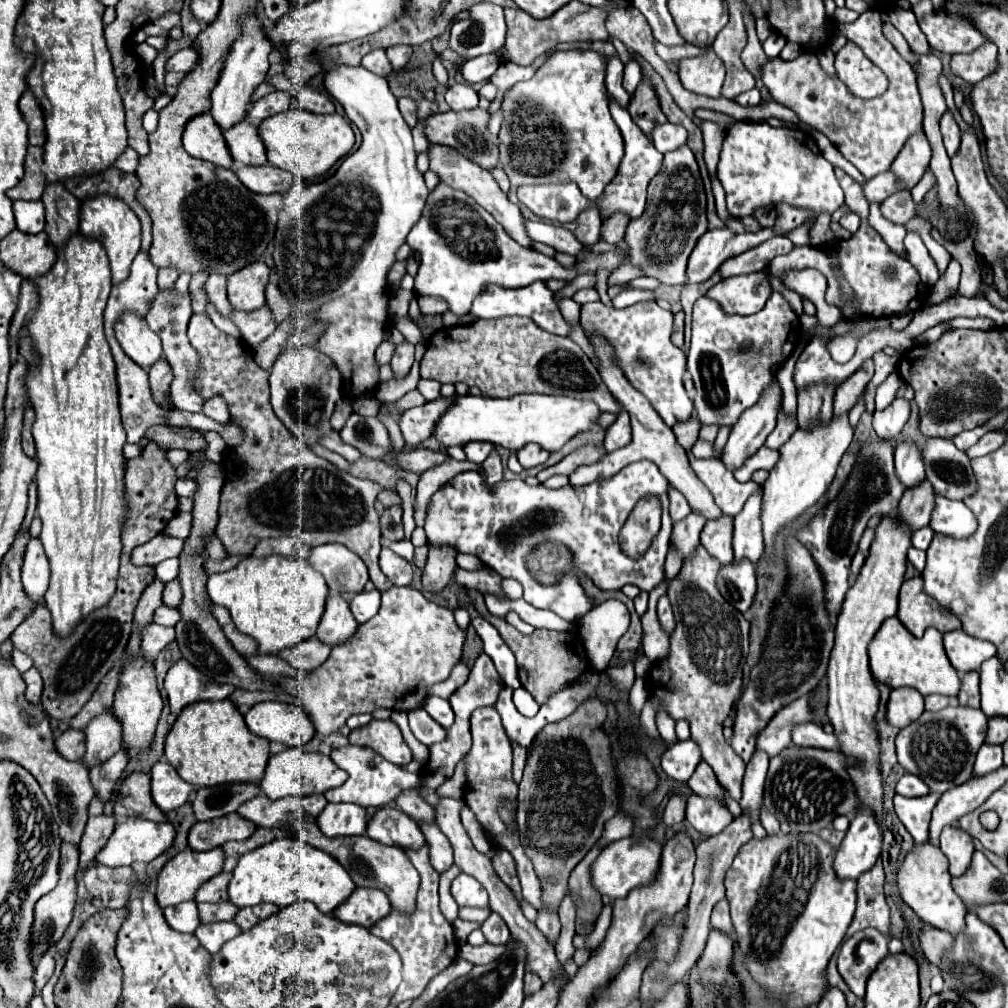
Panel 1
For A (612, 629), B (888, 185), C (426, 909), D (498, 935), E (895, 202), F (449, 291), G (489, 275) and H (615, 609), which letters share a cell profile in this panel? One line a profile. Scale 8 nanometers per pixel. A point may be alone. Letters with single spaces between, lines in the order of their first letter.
A H
B
C
D
E
F G

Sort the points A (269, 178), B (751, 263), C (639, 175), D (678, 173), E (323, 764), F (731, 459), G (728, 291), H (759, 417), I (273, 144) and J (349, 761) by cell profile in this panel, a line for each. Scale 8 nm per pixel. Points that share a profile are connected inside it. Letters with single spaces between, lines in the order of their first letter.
A
B
C
D
E
F H
G
I
J

